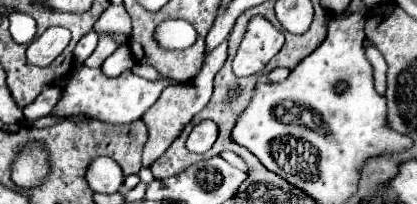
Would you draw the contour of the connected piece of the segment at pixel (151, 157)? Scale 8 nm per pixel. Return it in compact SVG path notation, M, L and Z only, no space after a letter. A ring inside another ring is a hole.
M227 40L221 42L211 54L207 54L201 74L193 80L195 84L177 84L175 88L165 88L161 92L159 100L143 114L143 120L149 126L149 140L147 140L142 154L143 167L150 167L173 144L173 140L177 140L177 136L181 134L185 124L189 124L191 118L207 106L207 102L213 96L213 78L225 64L225 60L227 60Z

